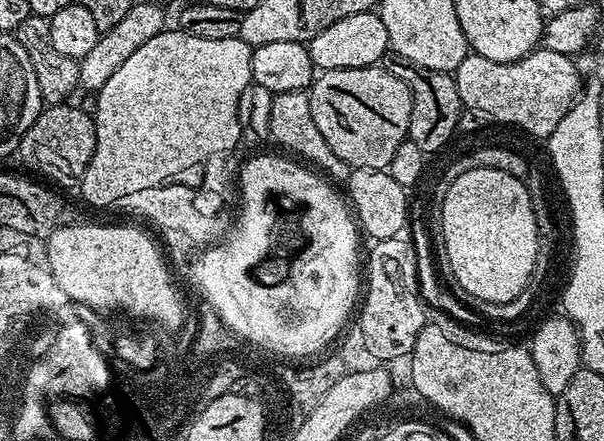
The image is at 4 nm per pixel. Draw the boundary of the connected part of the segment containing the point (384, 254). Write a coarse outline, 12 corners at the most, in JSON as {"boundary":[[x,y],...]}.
{"boundary":[[379,240],[364,264],[364,346],[389,362],[428,322],[416,250]]}

